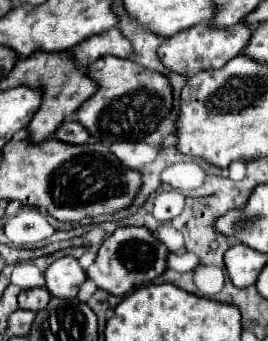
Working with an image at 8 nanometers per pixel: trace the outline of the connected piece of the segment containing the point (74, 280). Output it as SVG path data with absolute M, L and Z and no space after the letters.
M72 256L58 258L46 270L44 276L48 292L58 298L76 298L80 284L86 280L86 272L78 266L78 260Z

